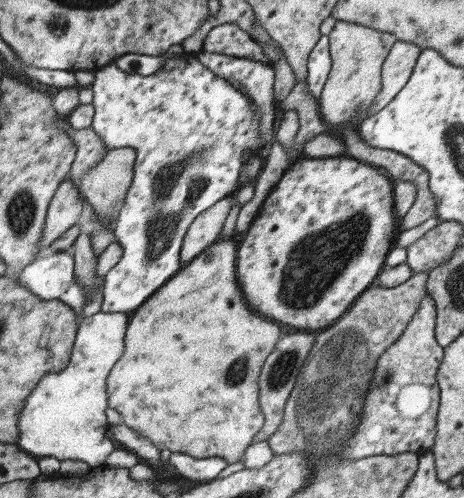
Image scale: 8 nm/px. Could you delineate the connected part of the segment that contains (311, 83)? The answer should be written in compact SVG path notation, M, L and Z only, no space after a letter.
M321 35L307 58L307 86L314 97L319 98L320 93L322 93L331 68L332 58L329 53L329 35Z

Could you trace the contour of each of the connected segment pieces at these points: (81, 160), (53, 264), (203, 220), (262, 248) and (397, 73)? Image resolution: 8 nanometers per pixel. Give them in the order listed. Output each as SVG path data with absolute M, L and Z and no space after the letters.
M62 119L56 121L56 126L60 130L64 130L78 146L77 154L69 172L69 178L74 183L74 187L80 192L82 175L104 157L104 153L108 151L108 146L104 146L104 142L96 136L96 132L91 127L74 130L70 124L66 125L66 121L62 121Z
M70 250L40 254L22 269L18 281L41 300L64 302L75 310L78 323L83 320L81 310L85 304L85 290L76 283L74 257Z
M234 196L223 198L194 218L188 232L184 234L179 254L182 264L194 260L198 254L202 253L202 250L212 246L221 236L222 226L230 208L232 208L234 198Z
M352 156L340 158L307 158L294 162L289 169L281 176L270 194L250 224L244 240L240 242L236 258L236 278L247 303L254 306L258 312L274 318L274 321L294 328L306 328L306 330L318 330L318 328L331 327L338 321L352 306L353 303L372 285L378 273L384 269L384 260L396 243L400 232L398 218L394 210L392 179L380 173L379 167L354 159Z
M397 40L389 50L381 70L381 89L368 117L380 112L404 88L412 76L421 48L416 43Z

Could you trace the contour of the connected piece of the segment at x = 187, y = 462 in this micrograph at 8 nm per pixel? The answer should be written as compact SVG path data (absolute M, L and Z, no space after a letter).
M172 452L169 462L176 467L178 474L201 482L218 478L220 472L228 465L224 458L196 459L183 452Z

